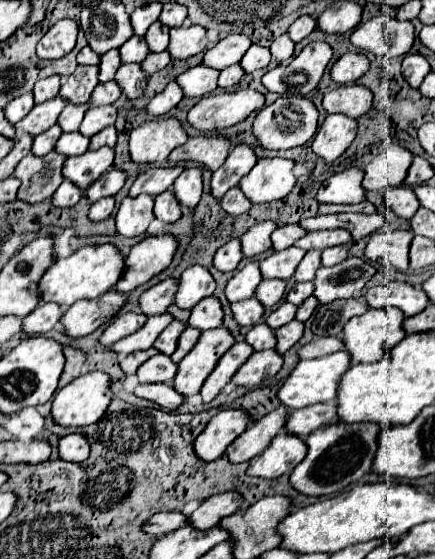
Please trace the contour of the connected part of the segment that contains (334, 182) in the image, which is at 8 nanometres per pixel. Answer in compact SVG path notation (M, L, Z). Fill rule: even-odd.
M347 168L339 174L333 174L321 184L315 194L315 200L319 204L359 204L365 198L361 180L361 168Z

